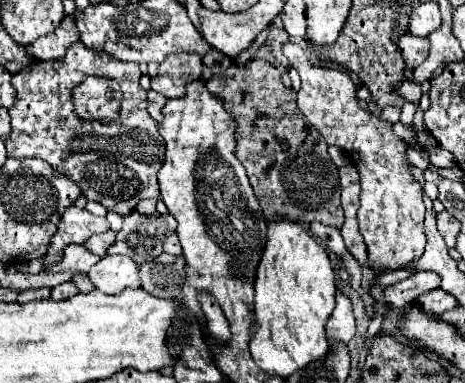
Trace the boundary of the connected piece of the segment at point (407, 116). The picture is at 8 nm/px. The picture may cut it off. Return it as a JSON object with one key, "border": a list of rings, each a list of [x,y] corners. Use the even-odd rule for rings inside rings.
{"border":[[[405,101],[401,111],[400,122],[403,125],[406,125],[407,127],[412,127],[413,125],[412,121],[413,121],[416,109],[417,109],[417,105],[409,101]]]}

